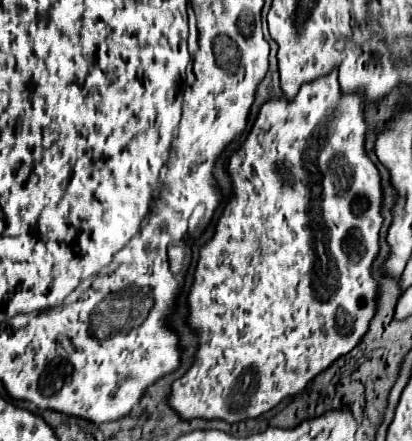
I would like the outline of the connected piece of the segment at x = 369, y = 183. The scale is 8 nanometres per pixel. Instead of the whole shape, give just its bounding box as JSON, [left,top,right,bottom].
[167,71,383,423]

